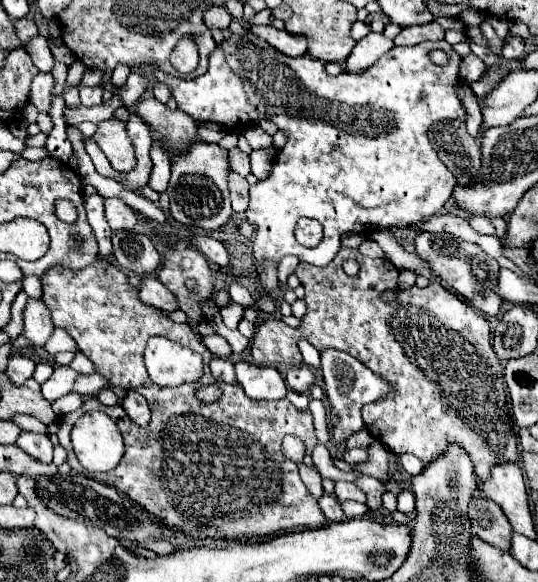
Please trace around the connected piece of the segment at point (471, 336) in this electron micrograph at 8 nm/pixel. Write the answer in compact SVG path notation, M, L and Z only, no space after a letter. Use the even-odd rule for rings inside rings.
M342 247L334 261L326 267L316 267L302 261L294 273L306 289L304 301L308 305L308 313L294 329L295 335L280 318L271 317L262 321L250 345L254 363L300 365L303 360L300 360L300 352L297 352L297 340L302 337L310 341L318 351L324 351L326 347L346 351L394 385L394 397L362 407L366 429L394 455L412 453L426 465L442 455L446 445L454 441L466 449L474 463L474 471L482 481L488 479L492 465L518 461L518 437L514 433L514 423L506 407L502 365L490 345L490 327L482 313L474 311L468 303L446 291L440 281L430 281L430 285L424 289L412 287L408 291L398 291L394 285L398 283L398 269L390 261L364 257L358 249L350 247ZM348 257L356 257L360 261L360 271L356 277L348 277L342 271L342 261ZM388 289L396 291L396 299L392 303L382 301L382 293Z

